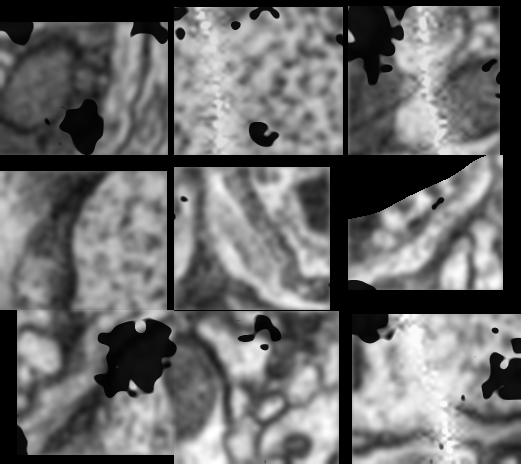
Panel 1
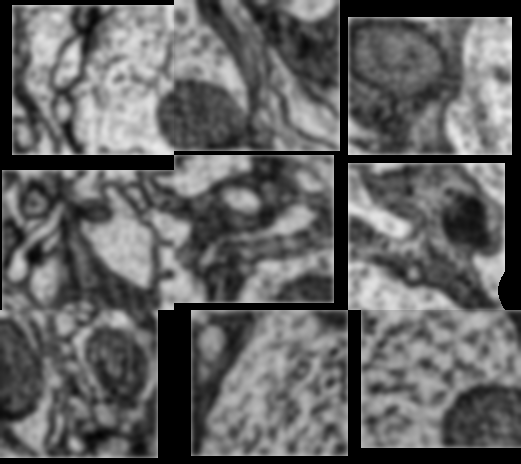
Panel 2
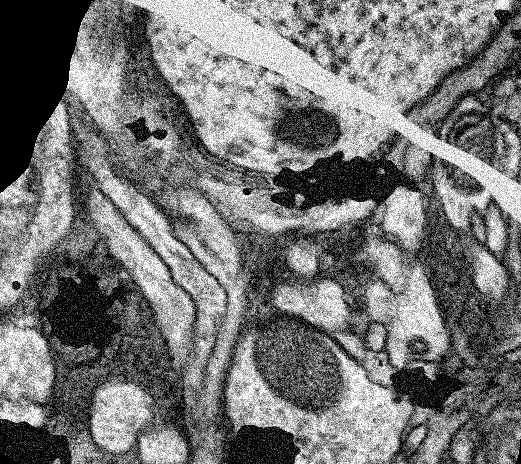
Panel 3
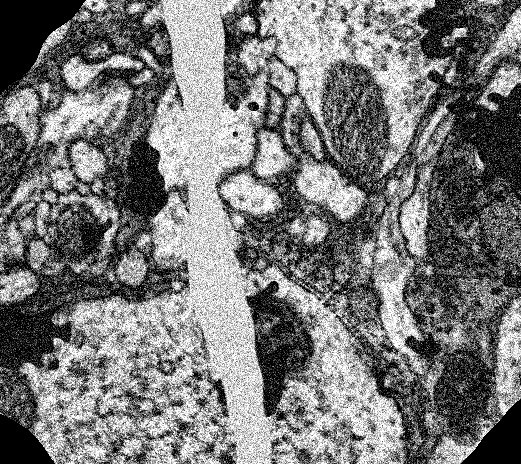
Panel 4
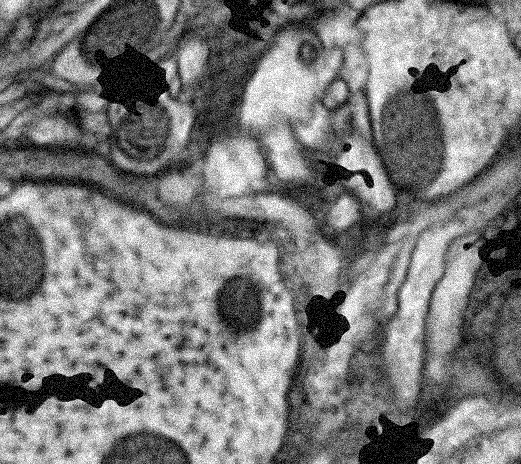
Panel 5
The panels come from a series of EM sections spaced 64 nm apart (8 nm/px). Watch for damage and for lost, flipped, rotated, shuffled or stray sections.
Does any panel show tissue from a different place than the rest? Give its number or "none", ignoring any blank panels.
none

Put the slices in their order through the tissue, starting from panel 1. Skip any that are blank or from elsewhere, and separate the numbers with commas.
1, 3, 5, 2, 4

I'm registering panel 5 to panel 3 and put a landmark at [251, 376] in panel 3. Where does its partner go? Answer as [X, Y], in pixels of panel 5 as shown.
[453, 161]

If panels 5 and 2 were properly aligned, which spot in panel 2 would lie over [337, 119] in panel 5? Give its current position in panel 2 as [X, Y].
[156, 204]

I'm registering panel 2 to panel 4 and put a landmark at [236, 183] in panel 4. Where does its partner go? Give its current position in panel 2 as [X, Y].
[171, 253]

